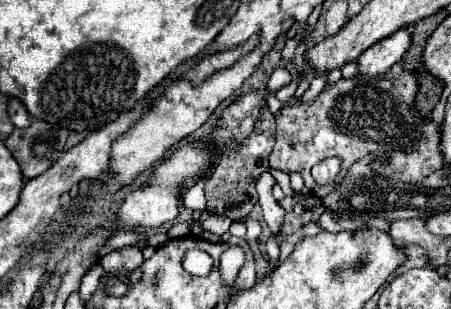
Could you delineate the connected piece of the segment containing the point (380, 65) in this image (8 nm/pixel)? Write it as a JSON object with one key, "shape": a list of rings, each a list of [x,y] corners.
{"shape":[[[404,26],[398,32],[394,32],[392,36],[386,36],[384,40],[376,42],[366,52],[362,52],[362,56],[358,58],[360,74],[380,76],[380,74],[388,72],[396,62],[400,62],[400,58],[410,48],[410,44],[412,44],[410,34],[412,34],[410,26]]]}

